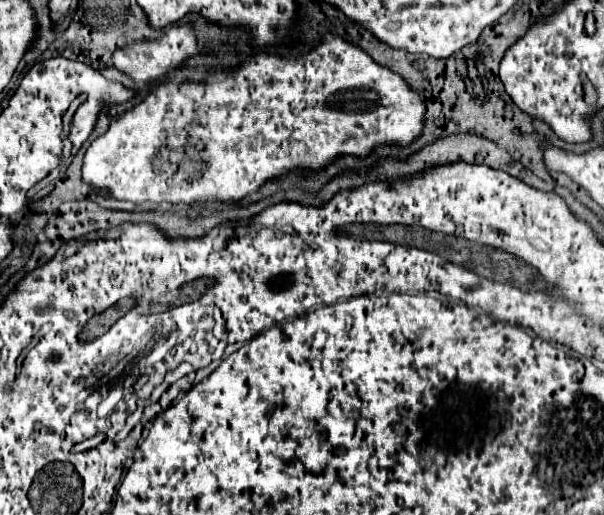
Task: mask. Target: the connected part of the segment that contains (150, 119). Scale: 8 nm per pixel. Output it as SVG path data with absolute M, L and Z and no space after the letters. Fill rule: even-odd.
M189 25L169 27L155 41L149 41L149 39L137 41L137 43L131 43L125 49L113 53L115 67L121 69L125 75L129 75L133 81L147 81L147 83L163 81L163 83L155 91L151 91L149 97L145 97L145 101L141 105L137 105L131 111L127 111L125 115L117 117L117 121L113 119L109 131L91 143L91 147L85 153L85 161L83 161L83 181L85 183L97 185L97 187L103 187L103 189L109 189L109 193L115 199L125 199L125 201L133 201L133 203L143 203L147 199L149 201L155 201L155 203L161 203L161 201L169 201L169 203L179 203L179 201L193 203L193 201L205 201L205 199L242 201L249 194L257 191L263 181L267 181L267 179L271 179L275 175L281 175L281 173L285 173L289 169L305 169L305 167L309 167L309 169L321 169L321 167L325 167L327 161L335 159L337 155L361 155L361 157L365 157L365 155L371 153L373 147L383 145L383 143L399 143L399 145L407 147L421 133L421 129L423 129L425 105L423 105L423 99L419 97L419 93L415 93L403 81L401 75L389 71L383 65L377 65L367 53L363 53L359 47L343 41L337 35L325 35L325 39L321 41L321 45L315 51L311 51L307 55L299 55L299 57L277 57L277 55L267 55L267 53L261 53L261 59L241 57L243 59L243 65L241 65L241 69L235 75L217 75L217 73L213 73L207 81L201 81L201 83L199 81L193 81L189 77L189 73L179 67L183 61L187 61L195 53L199 53L197 51L197 39L191 33L191 27ZM161 149L167 149L169 151L169 161L167 163L161 163L159 167L155 167L153 159L161 153Z

